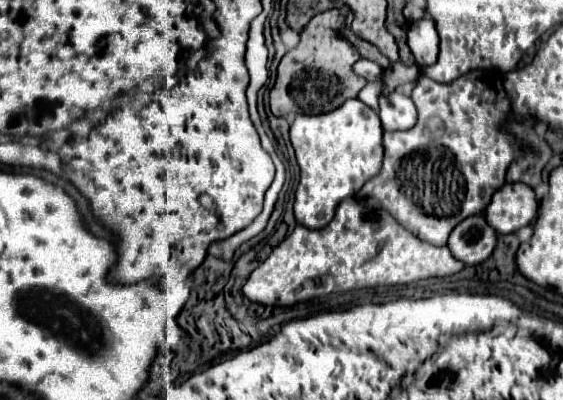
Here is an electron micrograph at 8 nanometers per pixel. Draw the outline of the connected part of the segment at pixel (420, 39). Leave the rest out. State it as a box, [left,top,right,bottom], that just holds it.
[407,17,440,65]

